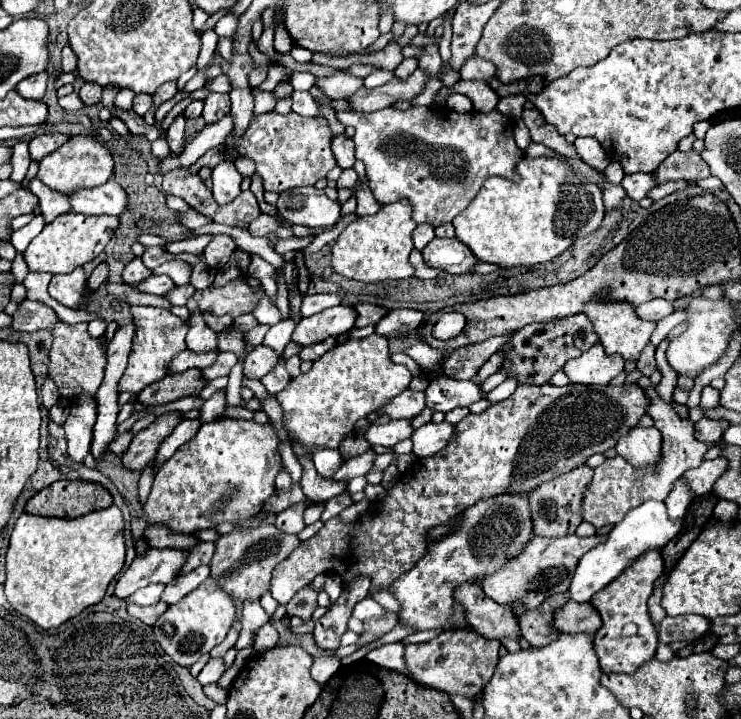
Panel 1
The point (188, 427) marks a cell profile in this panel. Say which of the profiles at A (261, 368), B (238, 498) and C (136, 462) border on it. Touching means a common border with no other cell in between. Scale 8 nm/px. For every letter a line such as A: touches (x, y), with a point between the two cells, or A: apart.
A: apart
B: touches (182, 444)
C: touches (165, 438)

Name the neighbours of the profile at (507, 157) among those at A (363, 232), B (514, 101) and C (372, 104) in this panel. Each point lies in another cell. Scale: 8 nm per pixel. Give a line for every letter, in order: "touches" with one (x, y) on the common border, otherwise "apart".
A: touches (410, 204)
B: touches (505, 114)
C: touches (371, 110)

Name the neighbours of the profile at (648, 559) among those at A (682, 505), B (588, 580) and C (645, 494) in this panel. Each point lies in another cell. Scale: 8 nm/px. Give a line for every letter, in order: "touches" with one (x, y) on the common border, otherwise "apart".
A: apart
B: touches (623, 571)
C: apart

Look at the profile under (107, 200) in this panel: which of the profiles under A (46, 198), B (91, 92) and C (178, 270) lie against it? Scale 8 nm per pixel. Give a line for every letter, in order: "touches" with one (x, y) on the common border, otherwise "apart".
A: touches (69, 201)
B: apart
C: apart

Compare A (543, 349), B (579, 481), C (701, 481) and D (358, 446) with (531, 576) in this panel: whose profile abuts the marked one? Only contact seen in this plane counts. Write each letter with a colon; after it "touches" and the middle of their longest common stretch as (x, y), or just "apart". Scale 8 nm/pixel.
A: apart
B: touches (553, 537)
C: apart
D: apart

